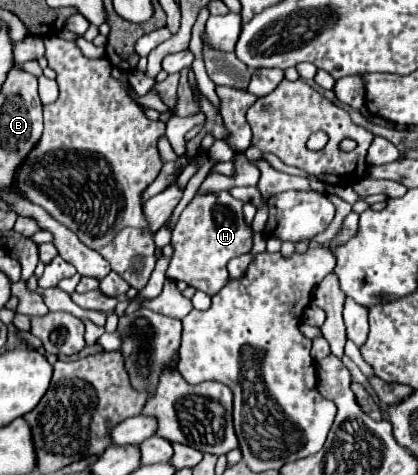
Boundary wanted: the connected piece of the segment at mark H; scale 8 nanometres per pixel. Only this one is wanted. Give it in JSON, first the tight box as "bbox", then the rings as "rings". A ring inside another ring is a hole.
{"bbox":[166,191,252,295],"rings":[[[228,191],[196,193],[188,207],[182,211],[172,231],[172,259],[166,271],[168,279],[184,281],[190,287],[216,295],[228,283],[226,263],[232,257],[244,255],[252,247],[252,231],[244,223],[242,201],[234,199]]]}

